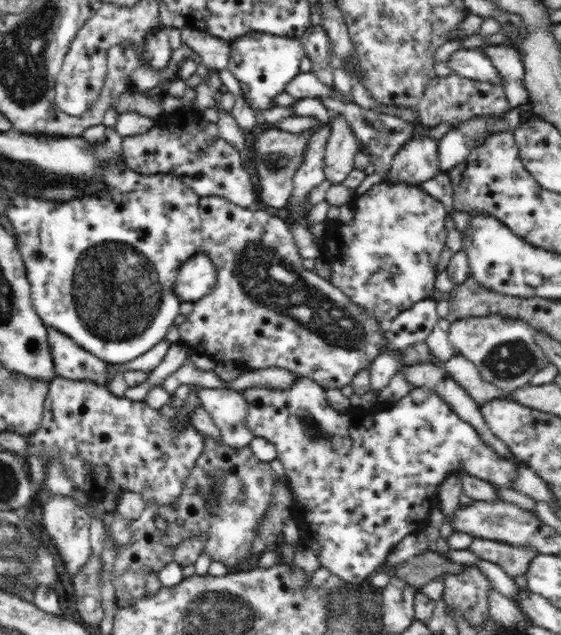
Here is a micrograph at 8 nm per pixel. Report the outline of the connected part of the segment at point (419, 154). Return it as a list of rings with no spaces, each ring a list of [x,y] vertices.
[[[413,135],[393,157],[383,181],[426,189],[427,181],[441,171],[437,146],[437,139]]]

